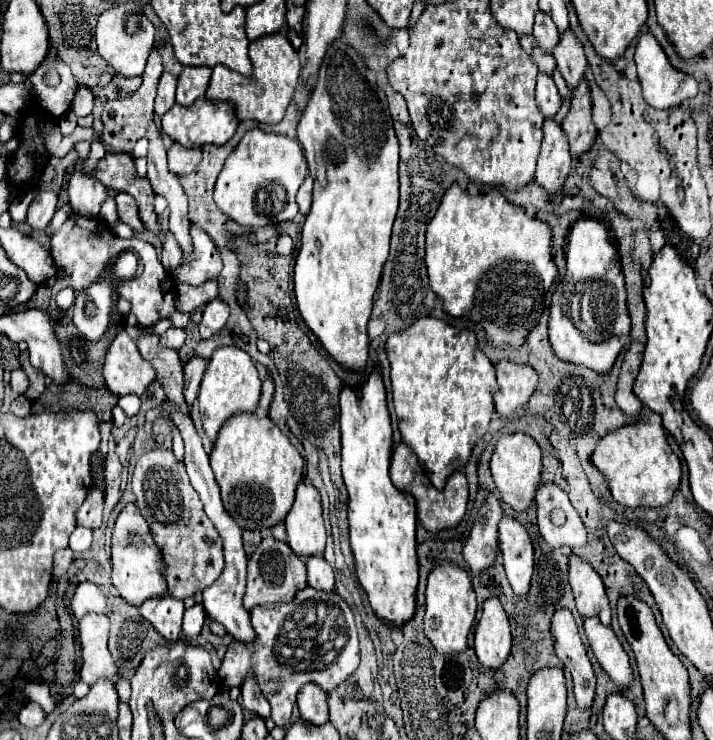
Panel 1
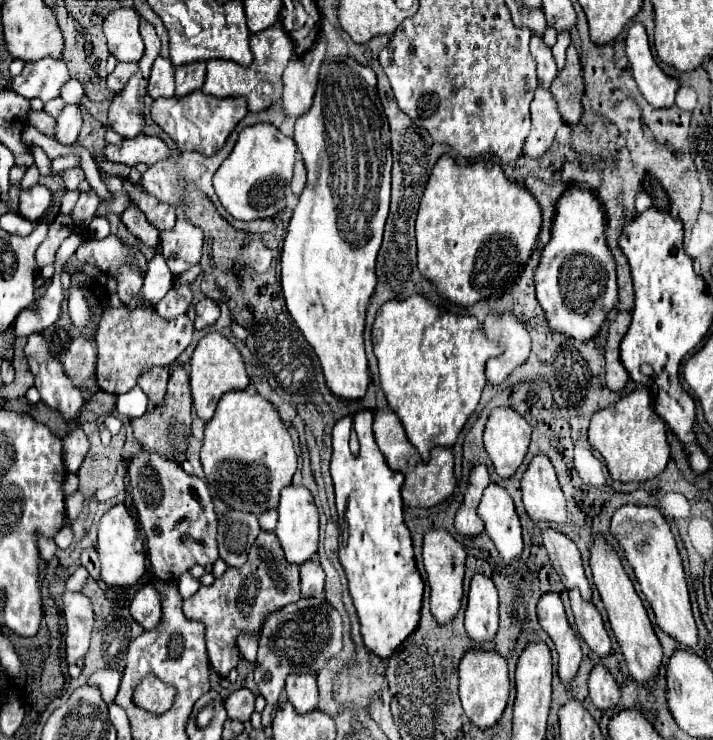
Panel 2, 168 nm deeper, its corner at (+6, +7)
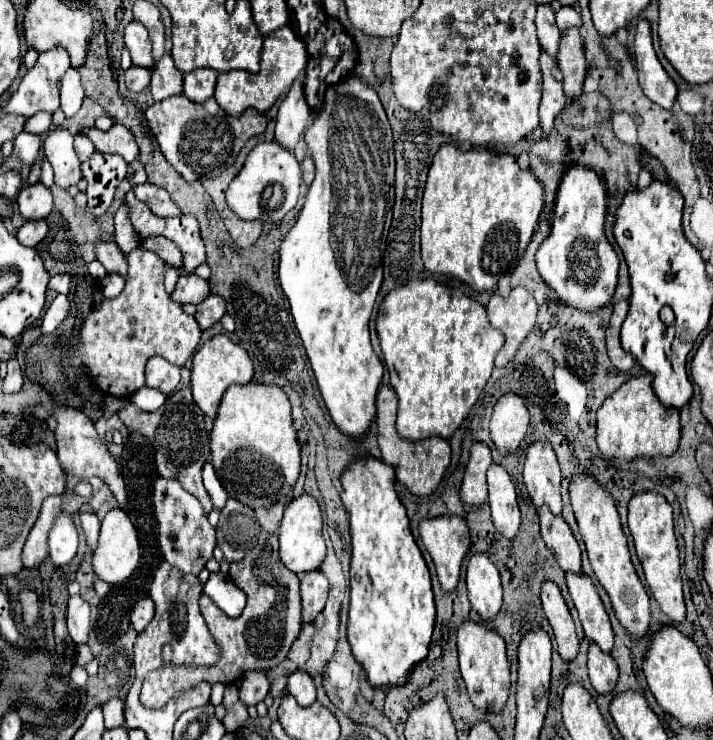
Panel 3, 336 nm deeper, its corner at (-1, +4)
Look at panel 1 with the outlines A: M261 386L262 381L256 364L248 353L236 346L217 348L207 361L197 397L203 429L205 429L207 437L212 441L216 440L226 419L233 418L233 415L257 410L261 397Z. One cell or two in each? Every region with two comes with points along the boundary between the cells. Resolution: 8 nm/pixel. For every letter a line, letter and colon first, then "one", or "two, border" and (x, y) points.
A: one

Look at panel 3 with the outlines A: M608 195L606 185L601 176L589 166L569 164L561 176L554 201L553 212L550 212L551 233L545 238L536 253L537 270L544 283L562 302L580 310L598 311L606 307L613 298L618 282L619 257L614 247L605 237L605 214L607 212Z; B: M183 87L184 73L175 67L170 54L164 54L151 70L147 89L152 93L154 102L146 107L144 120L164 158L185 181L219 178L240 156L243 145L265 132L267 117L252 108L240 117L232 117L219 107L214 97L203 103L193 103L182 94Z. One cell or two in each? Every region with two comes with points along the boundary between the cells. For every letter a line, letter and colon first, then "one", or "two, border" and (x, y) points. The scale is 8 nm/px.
A: one
B: two, border (181, 94), (174, 94), (154, 102)

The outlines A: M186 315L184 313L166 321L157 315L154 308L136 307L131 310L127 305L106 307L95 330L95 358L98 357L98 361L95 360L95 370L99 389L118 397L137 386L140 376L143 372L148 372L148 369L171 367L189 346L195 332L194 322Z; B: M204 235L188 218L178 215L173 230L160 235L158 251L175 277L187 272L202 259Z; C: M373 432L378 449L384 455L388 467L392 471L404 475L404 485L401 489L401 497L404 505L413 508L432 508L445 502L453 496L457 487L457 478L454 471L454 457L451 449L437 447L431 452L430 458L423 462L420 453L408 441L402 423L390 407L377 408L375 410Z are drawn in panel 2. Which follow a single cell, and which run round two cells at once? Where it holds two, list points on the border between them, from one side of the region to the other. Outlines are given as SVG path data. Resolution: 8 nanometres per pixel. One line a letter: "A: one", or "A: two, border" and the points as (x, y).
A: one
B: one
C: one

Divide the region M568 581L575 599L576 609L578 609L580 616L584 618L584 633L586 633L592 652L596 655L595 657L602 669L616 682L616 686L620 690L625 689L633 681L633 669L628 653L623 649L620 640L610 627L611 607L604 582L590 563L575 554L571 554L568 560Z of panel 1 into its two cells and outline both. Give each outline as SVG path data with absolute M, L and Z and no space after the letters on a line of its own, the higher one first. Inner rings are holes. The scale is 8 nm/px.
M571 554L568 560L568 581L580 616L599 617L601 623L610 626L611 607L604 582L592 565L578 555Z
M599 617L584 618L584 633L598 663L620 690L632 683L633 669L628 653L610 626L600 622Z

